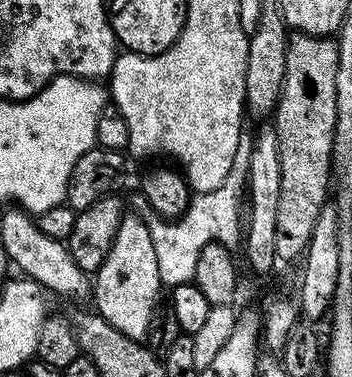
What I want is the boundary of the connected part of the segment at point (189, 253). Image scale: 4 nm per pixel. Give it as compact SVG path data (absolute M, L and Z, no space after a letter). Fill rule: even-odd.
M231 175L227 178L218 190L208 191L201 195L195 196L191 200L190 208L177 219L154 219L149 222L150 234L152 235L152 243L156 247L156 263L160 267L160 279L163 286L173 287L175 285L184 285L194 280L194 272L196 271L197 259L200 258L200 251L208 243L218 241L222 245L231 247L237 246L240 241L240 229L238 233L238 212L243 212L244 201L238 196L243 196L244 181L238 175Z

